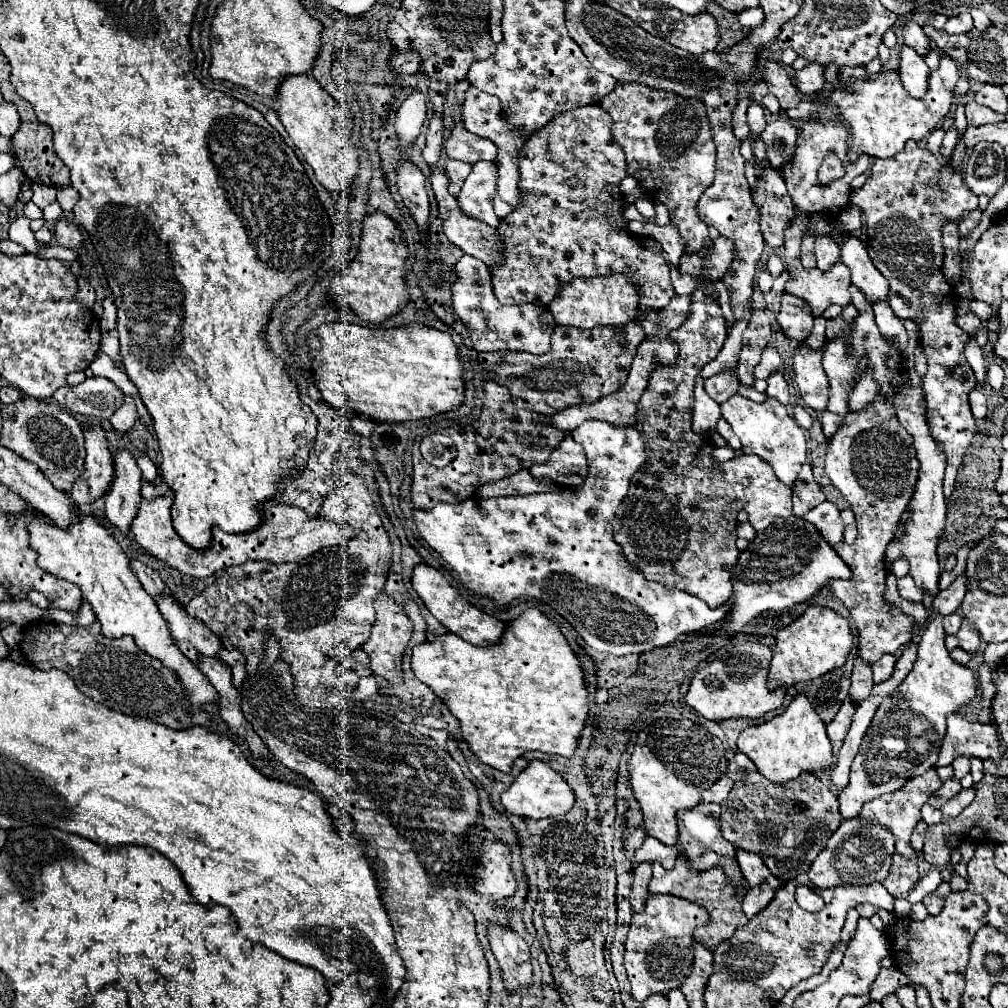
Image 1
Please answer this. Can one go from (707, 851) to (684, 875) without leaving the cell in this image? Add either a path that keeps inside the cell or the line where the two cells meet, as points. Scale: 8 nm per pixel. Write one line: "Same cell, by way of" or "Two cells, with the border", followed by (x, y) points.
Two cells, with the border (683, 852), (689, 858), (692, 868), (707, 870), (713, 867), (722, 867), (733, 881), (739, 882), (742, 885), (740, 892), (740, 898), (742, 898)

